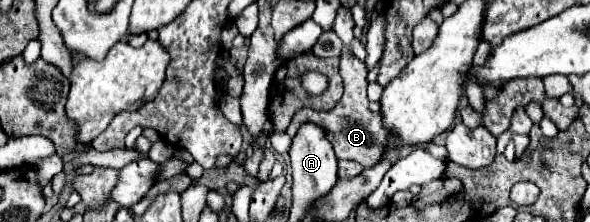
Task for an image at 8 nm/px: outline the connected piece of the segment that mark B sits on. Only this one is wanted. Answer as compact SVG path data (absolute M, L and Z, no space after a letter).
M345 45L343 53L341 53L341 67L339 73L343 77L343 85L345 85L345 93L341 97L341 101L331 109L331 111L315 111L315 109L307 109L303 107L301 111L297 111L291 119L291 125L287 127L287 135L293 137L299 127L303 123L315 123L319 127L323 127L329 135L329 141L335 149L335 155L339 159L351 159L361 163L363 167L371 167L375 163L379 163L381 155L387 149L387 143L391 139L391 129L385 127L383 123L383 115L379 111L371 111L369 109L369 99L367 99L367 65L363 61L359 61L357 57L351 55L351 49Z

